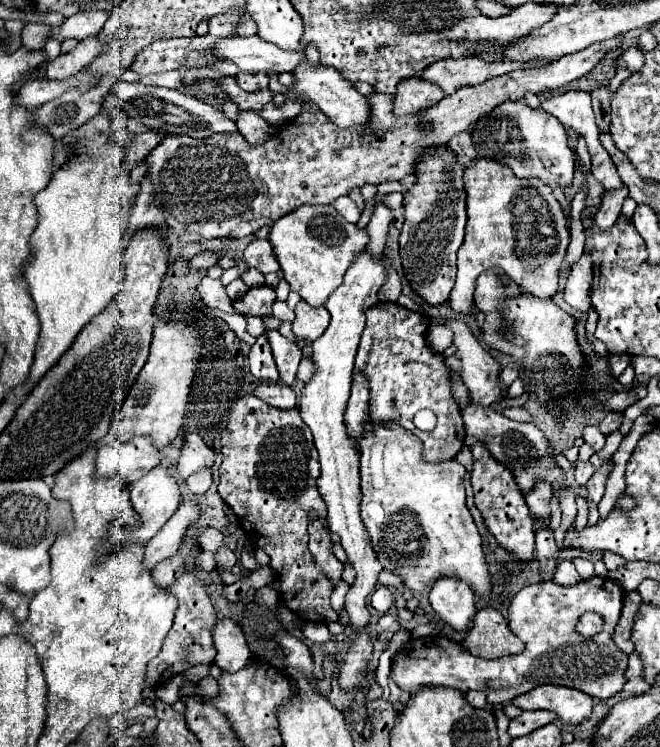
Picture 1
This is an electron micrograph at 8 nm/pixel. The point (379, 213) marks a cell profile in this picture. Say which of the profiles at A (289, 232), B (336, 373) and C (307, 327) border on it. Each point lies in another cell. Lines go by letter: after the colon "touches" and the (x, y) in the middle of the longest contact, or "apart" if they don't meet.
A: touches (368, 238)
B: touches (372, 254)
C: apart

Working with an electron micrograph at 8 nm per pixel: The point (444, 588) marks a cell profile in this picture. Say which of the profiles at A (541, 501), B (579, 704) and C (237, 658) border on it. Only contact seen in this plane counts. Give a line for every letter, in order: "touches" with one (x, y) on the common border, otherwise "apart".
A: apart
B: apart
C: apart

